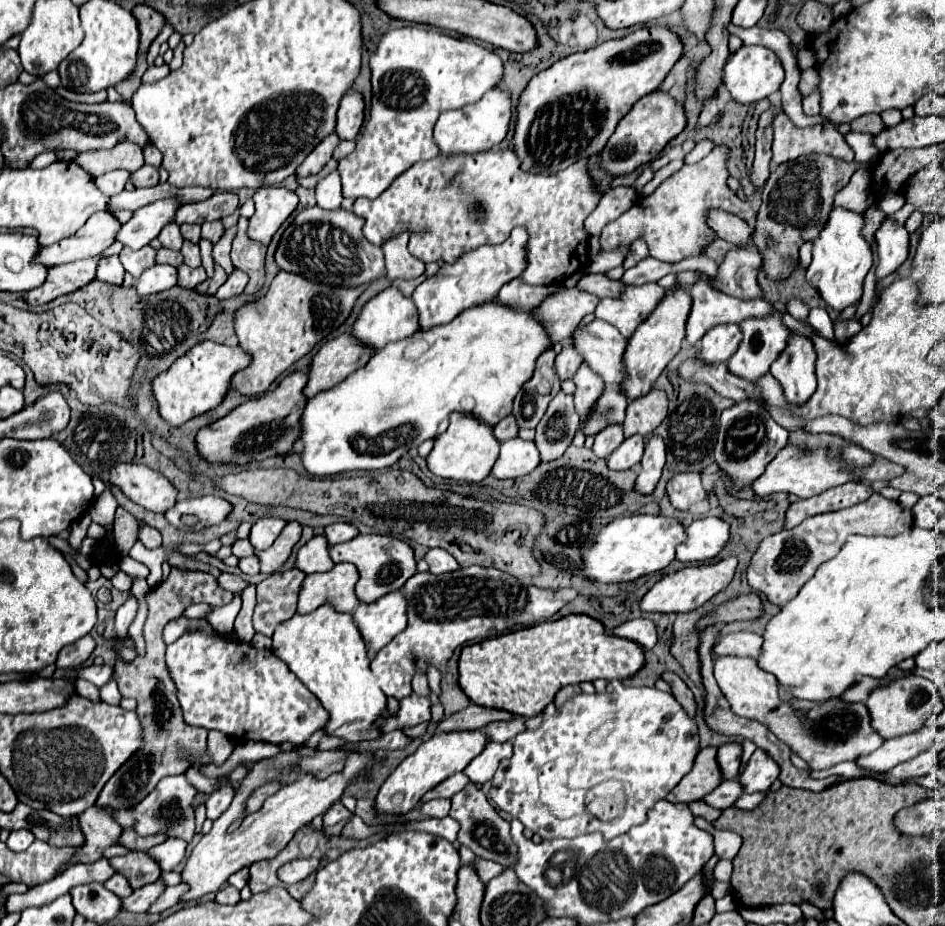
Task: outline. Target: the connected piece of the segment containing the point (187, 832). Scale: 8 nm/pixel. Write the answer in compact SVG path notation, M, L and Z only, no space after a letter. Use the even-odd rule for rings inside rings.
M173 775L159 781L157 789L137 805L137 809L125 809L125 813L111 813L115 821L121 827L131 827L139 835L155 835L155 833L167 833L169 837L181 837L185 841L191 841L195 835L195 817L191 801L197 795L197 789L187 781L185 775Z

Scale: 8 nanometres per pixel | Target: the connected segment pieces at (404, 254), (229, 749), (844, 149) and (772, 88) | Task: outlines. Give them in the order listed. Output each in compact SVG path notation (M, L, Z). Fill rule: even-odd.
M401 233L383 245L387 263L385 277L391 281L399 277L419 277L425 271L425 263L409 253L407 243L409 243L409 233Z
M209 733L207 737L207 753L213 757L215 765L221 765L233 753L233 743L223 733Z
M779 113L773 123L775 123L773 125L775 139L771 161L777 165L809 153L825 153L847 162L854 159L854 153L845 143L845 137L829 123L795 127L785 113Z
M743 45L735 55L731 55L731 59L723 69L723 87L731 93L733 101L743 105L769 97L771 93L779 91L781 83L783 83L781 61L771 49L763 45Z

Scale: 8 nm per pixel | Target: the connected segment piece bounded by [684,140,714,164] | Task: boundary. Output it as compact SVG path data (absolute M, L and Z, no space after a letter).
M703 140L698 143L695 148L685 155L685 164L693 164L707 156L714 148L713 142L709 140Z

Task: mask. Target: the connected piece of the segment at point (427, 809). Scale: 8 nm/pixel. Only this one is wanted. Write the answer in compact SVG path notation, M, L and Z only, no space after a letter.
M433 799L433 801L427 801L425 805L421 805L421 813L427 817L447 817L449 809L451 809L449 799Z

